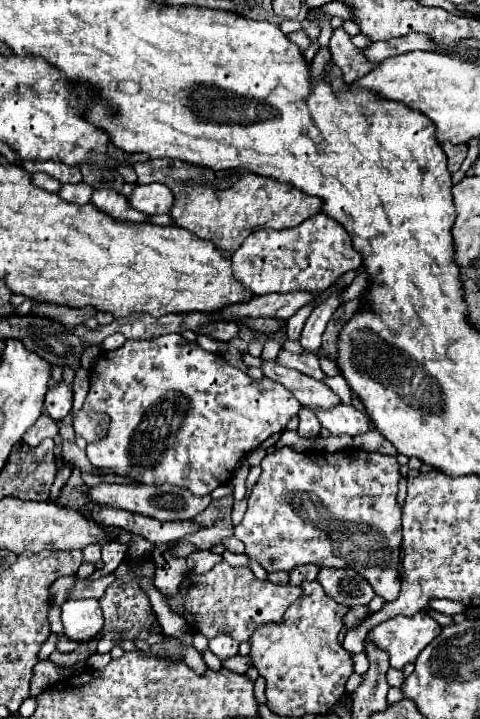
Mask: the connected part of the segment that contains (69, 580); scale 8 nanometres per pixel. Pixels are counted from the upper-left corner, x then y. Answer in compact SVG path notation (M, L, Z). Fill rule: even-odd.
M66 576L66 578L58 578L52 586L50 586L50 594L54 598L54 604L62 604L66 600L66 594L70 592L70 586L74 586L74 578L76 576Z

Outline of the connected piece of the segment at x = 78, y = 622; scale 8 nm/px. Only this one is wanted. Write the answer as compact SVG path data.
M66 600L62 604L62 622L64 634L76 642L84 642L90 636L96 636L104 622L98 600Z

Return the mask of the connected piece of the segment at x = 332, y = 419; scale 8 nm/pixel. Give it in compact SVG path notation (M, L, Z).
M340 404L334 410L316 410L316 416L332 434L356 436L368 430L368 418L352 406Z

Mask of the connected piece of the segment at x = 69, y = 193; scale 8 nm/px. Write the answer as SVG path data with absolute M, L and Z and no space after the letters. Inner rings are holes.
M80 182L80 184L62 184L62 188L58 190L58 196L66 202L72 202L72 204L88 204L90 194L92 194L92 188L84 182Z

